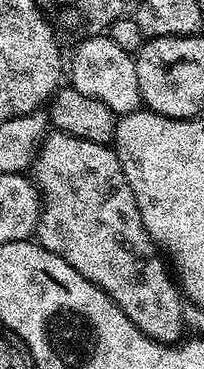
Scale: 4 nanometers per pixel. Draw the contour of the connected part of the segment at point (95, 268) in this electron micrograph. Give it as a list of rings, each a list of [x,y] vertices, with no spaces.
[[[49,132],[33,158],[31,177],[41,191],[41,215],[35,231],[36,241],[47,248],[47,252],[63,256],[63,260],[67,260],[67,264],[71,264],[79,276],[91,280],[91,284],[107,292],[107,296],[119,304],[127,320],[131,320],[141,334],[156,342],[172,344],[178,341],[185,326],[185,314],[181,311],[183,295],[178,283],[171,277],[166,259],[149,237],[147,228],[143,228],[131,184],[127,184],[127,176],[123,176],[116,150],[103,144],[91,144],[91,140],[79,140],[79,136]]]

